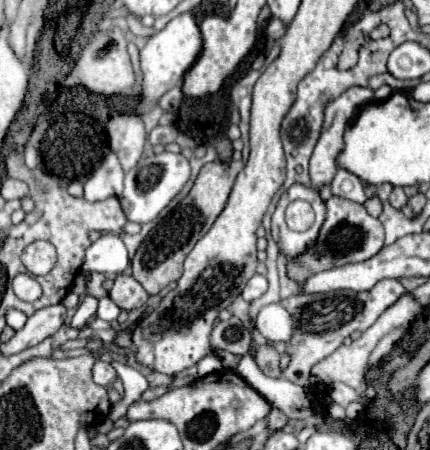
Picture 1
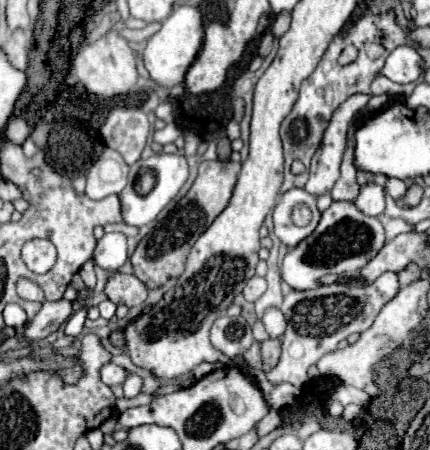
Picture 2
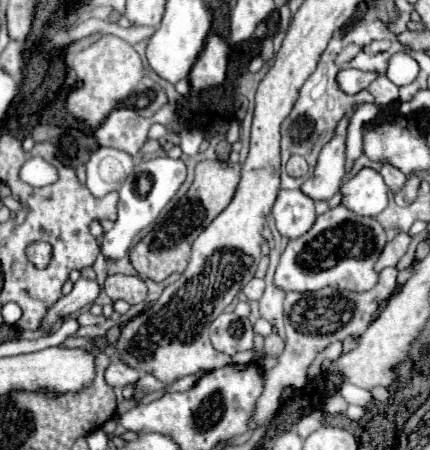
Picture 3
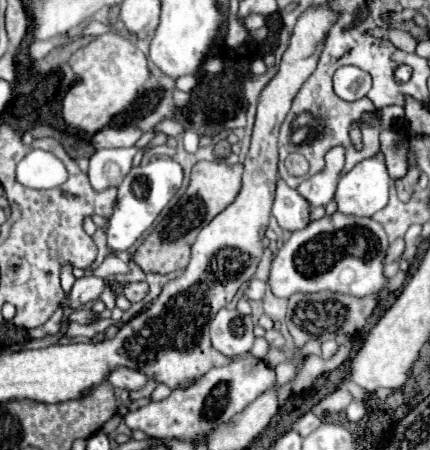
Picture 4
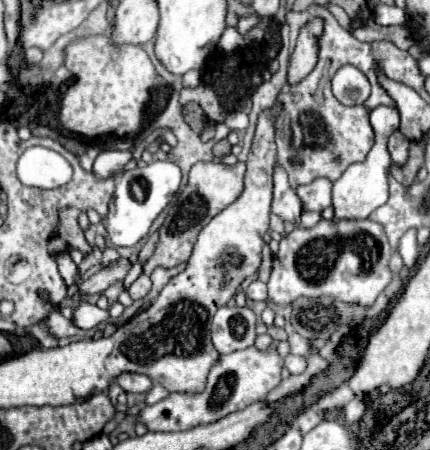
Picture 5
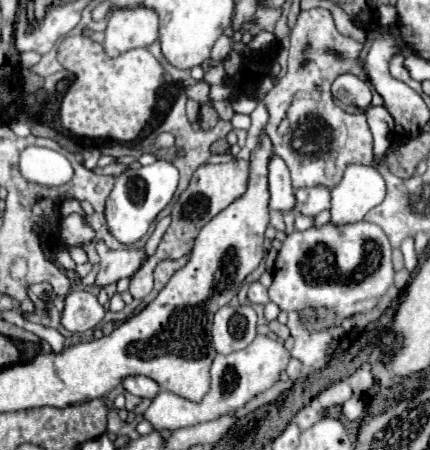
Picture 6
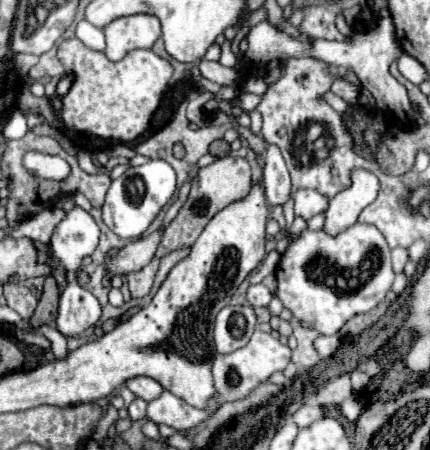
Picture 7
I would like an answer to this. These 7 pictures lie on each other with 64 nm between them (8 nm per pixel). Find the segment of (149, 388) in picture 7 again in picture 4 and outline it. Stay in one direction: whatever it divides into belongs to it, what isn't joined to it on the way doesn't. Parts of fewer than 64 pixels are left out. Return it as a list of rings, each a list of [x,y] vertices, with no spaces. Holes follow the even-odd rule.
[[[118,368],[116,372],[110,372],[108,376],[108,382],[116,388],[122,388],[122,390],[140,390],[146,386],[148,378],[142,374],[142,372],[136,372],[136,370],[130,370],[130,368]]]

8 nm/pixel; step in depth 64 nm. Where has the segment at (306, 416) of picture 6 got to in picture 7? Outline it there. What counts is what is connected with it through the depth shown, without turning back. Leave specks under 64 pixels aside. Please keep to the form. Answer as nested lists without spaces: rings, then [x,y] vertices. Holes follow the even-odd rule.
[[[304,404],[292,418],[294,418],[294,422],[298,424],[298,428],[304,428],[304,426],[308,426],[308,424],[312,424],[314,420],[318,420],[318,418],[322,418],[324,416],[324,412],[322,412],[322,408],[320,406],[310,406],[310,404]]]

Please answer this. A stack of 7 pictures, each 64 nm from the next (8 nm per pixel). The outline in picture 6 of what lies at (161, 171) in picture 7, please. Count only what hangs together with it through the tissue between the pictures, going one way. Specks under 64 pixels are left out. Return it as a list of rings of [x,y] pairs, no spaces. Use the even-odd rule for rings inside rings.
[[[156,160],[150,166],[140,166],[140,168],[128,168],[116,178],[116,184],[106,200],[106,224],[112,232],[112,236],[130,246],[138,242],[158,216],[158,212],[172,200],[174,192],[178,186],[178,170],[174,164],[166,160]]]

